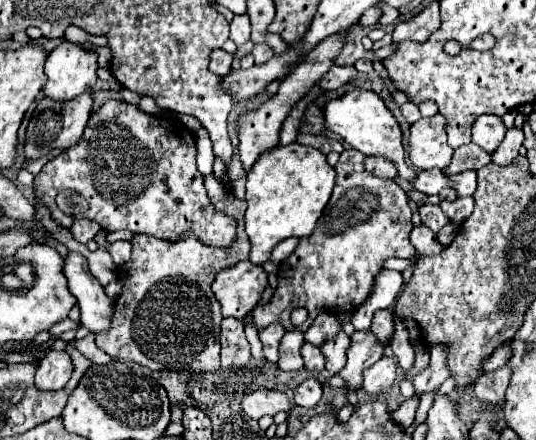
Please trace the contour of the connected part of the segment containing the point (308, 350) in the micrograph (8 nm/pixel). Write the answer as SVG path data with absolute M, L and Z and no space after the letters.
M305 343L303 349L301 349L301 355L305 359L305 369L309 371L323 371L325 369L325 359L323 359L323 353L321 353L321 347L315 347L311 343Z

